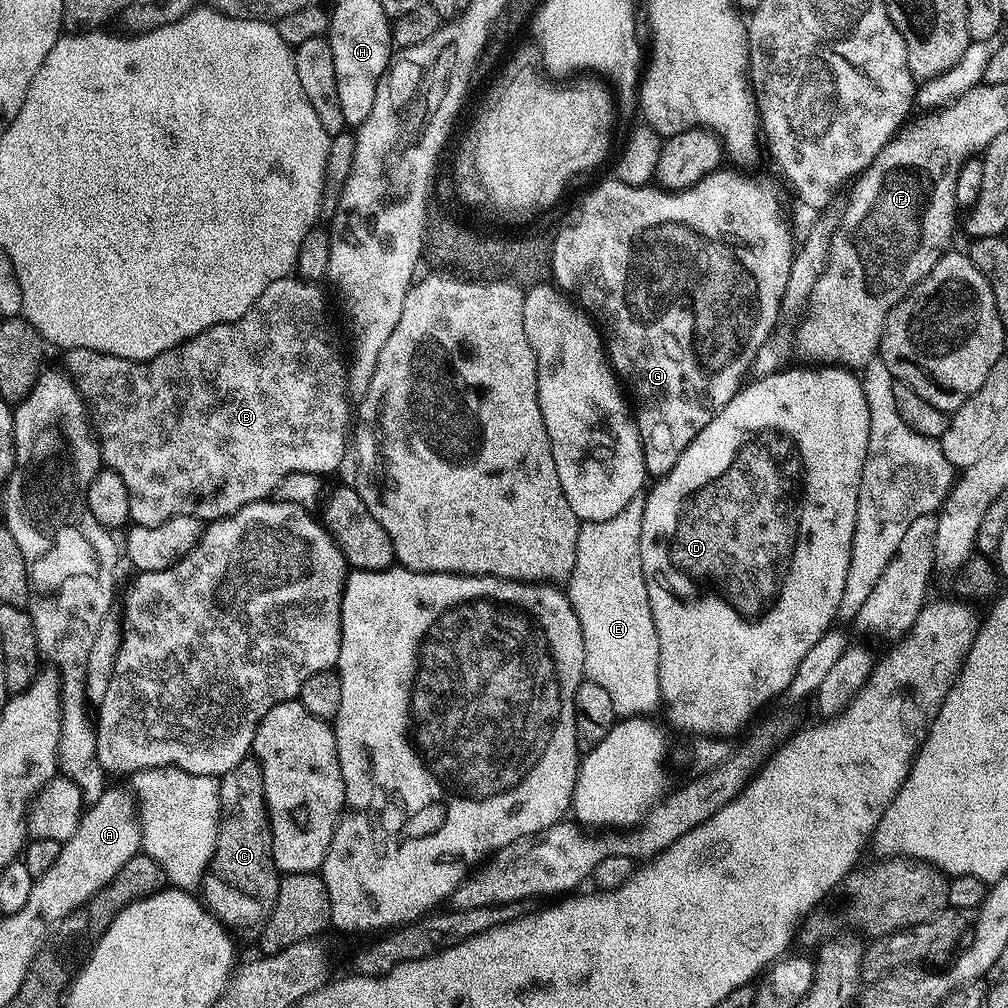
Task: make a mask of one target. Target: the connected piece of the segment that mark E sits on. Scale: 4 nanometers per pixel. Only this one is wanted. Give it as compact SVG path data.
M644 496L630 498L614 518L606 518L606 522L581 523L578 530L578 546L574 558L572 576L566 582L568 601L574 606L578 620L582 626L582 642L584 643L584 674L587 679L598 682L606 694L610 694L610 702L614 702L617 717L647 717L657 707L661 707L659 658L660 646L658 630L654 626L654 614L646 578L642 574L642 514L644 513Z

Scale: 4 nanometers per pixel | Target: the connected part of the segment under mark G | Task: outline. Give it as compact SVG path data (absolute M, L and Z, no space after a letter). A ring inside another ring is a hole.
M732 166L721 167L702 178L702 182L680 192L669 192L659 186L630 186L621 180L609 178L602 181L593 192L585 194L584 201L569 214L568 221L551 237L551 279L555 287L571 297L598 325L604 338L608 360L634 401L636 425L640 431L640 441L644 444L644 471L652 478L662 477L674 470L674 462L682 458L682 450L690 446L693 438L740 391L746 380L744 375L749 375L754 362L754 354L758 354L758 346L766 342L776 324L782 294L786 294L786 281L790 279L792 259L796 256L798 244L797 241L792 241L792 228L788 225L788 216L780 201L779 186L768 176L751 176L748 173L751 171L728 167Z

